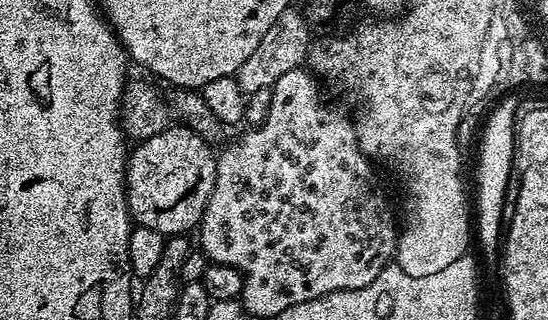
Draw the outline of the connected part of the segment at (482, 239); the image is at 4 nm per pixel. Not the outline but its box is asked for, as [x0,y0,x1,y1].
[472,100,516,261]

